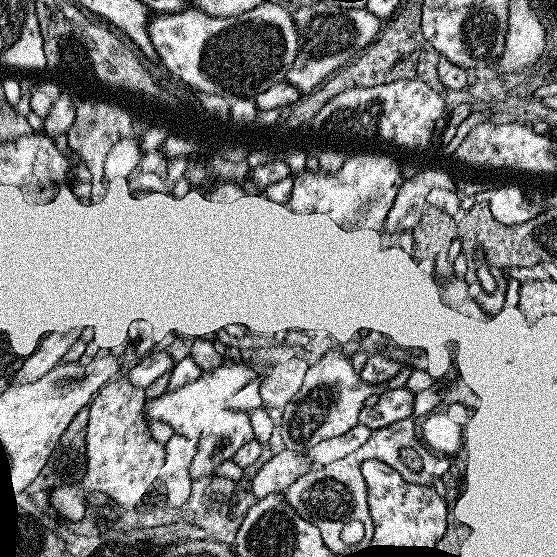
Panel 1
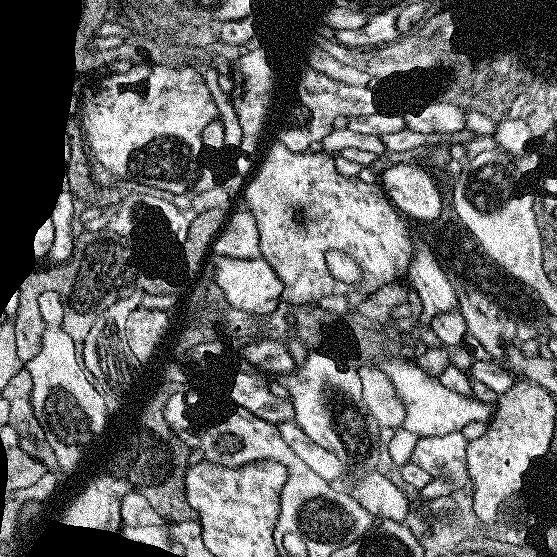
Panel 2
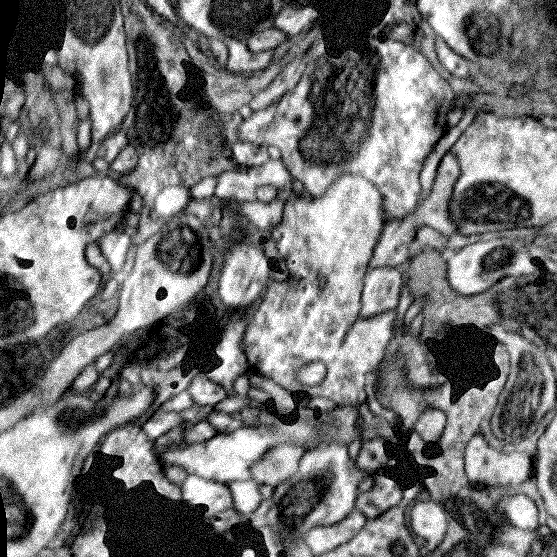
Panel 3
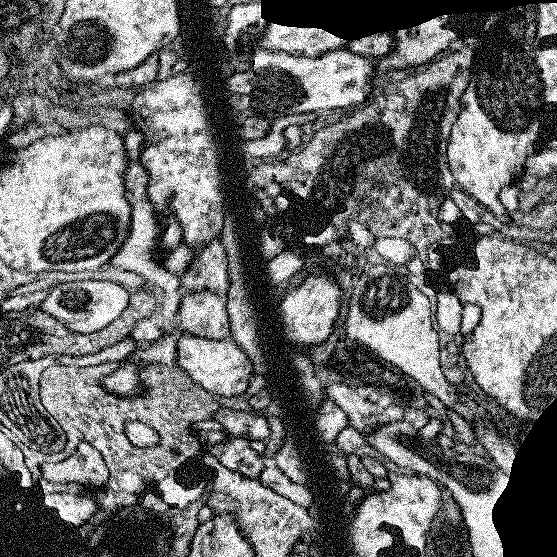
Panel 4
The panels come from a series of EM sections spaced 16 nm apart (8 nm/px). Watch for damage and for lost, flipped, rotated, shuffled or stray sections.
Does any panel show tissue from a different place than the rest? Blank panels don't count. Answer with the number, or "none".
none

